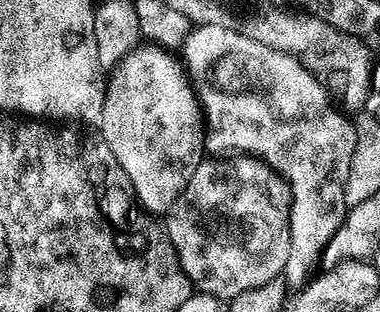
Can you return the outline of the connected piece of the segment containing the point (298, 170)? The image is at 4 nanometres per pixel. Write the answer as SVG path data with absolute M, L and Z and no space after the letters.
M200 24L192 27L190 34L187 35L186 42L183 43L181 59L188 75L191 77L195 94L199 98L199 106L203 110L206 151L211 154L248 154L258 156L260 160L264 160L274 172L279 173L287 181L287 186L291 190L291 203L289 205L291 214L291 249L289 250L289 258L283 267L282 278L288 291L302 291L316 275L323 258L323 252L327 249L327 244L337 234L337 230L342 226L343 220L349 211L345 200L346 179L349 178L349 166L350 162L353 161L353 148L356 143L352 121L336 107L331 97L327 95L327 89L324 88L323 83L299 61L298 56L291 56L281 50L273 50L269 46L261 46L261 42L253 42L253 38L245 38L245 34L241 34L237 30L229 30L225 26L213 26L212 24Z

